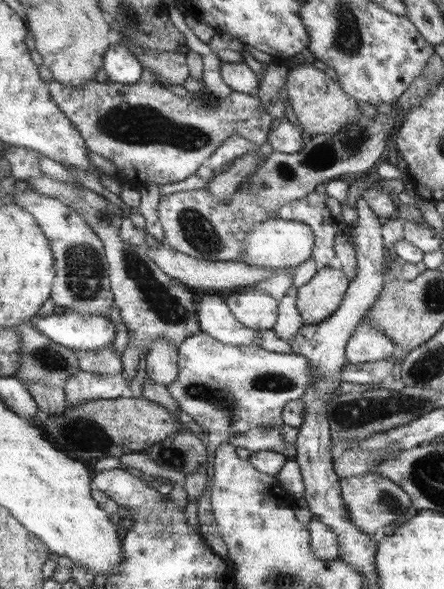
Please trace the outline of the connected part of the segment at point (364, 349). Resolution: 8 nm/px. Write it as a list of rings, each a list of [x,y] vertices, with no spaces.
[[[367,316],[358,325],[354,336],[348,341],[346,356],[349,364],[364,364],[386,360],[399,354],[395,342],[371,324]]]

